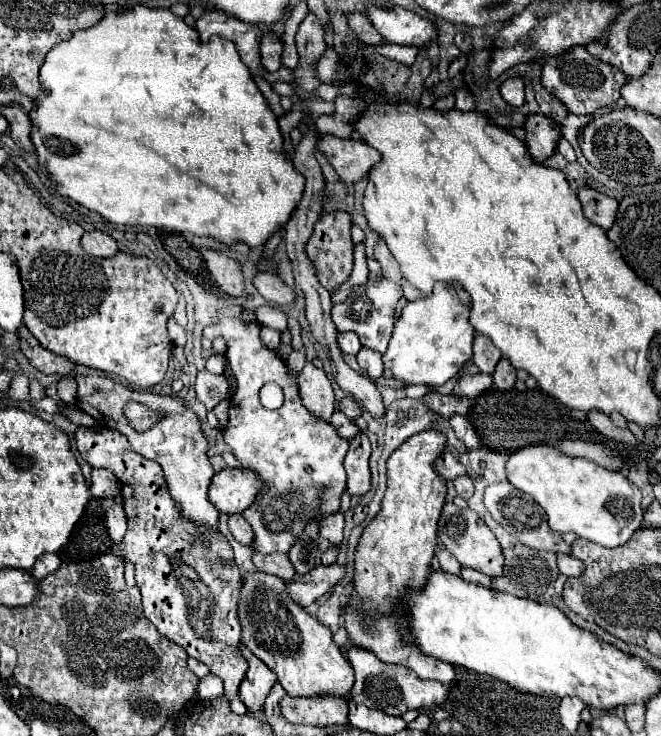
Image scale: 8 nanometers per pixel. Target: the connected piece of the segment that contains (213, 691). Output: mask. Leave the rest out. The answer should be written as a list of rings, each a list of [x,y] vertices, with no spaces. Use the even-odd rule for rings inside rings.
[[[207,674],[201,682],[199,682],[199,688],[197,688],[197,694],[199,698],[217,698],[223,694],[223,682],[221,678],[217,678],[215,674]]]

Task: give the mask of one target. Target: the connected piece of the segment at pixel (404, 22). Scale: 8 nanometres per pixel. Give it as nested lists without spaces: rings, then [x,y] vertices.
[[[367,6],[365,16],[371,20],[373,28],[393,44],[413,44],[421,48],[423,44],[429,44],[431,38],[437,36],[435,26],[431,26],[429,20],[417,16],[411,10],[405,8],[377,8]]]

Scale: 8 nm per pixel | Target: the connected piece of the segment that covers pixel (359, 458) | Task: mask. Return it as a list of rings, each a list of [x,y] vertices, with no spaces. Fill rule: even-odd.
[[[365,432],[349,440],[349,452],[345,456],[345,470],[347,470],[347,492],[351,496],[365,496],[371,490],[369,456],[371,456],[371,444]]]

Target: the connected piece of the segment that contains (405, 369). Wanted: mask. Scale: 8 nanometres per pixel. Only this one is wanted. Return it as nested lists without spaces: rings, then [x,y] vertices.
[[[437,282],[429,296],[409,302],[403,308],[401,318],[395,322],[393,338],[383,354],[383,364],[391,370],[393,378],[405,380],[407,384],[427,386],[441,386],[455,378],[463,364],[473,358],[475,330],[467,318],[469,306],[469,294],[445,282]]]

